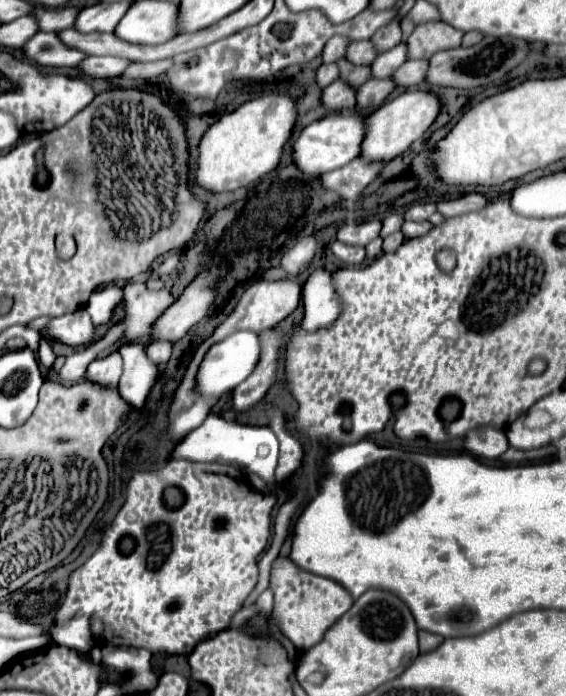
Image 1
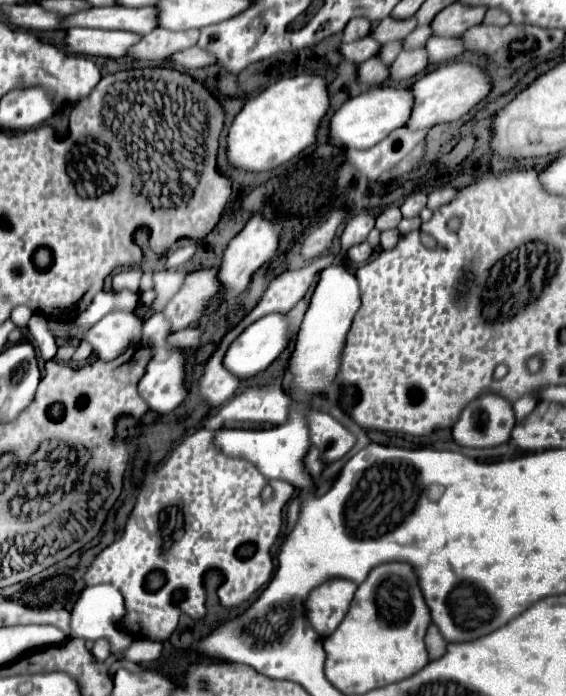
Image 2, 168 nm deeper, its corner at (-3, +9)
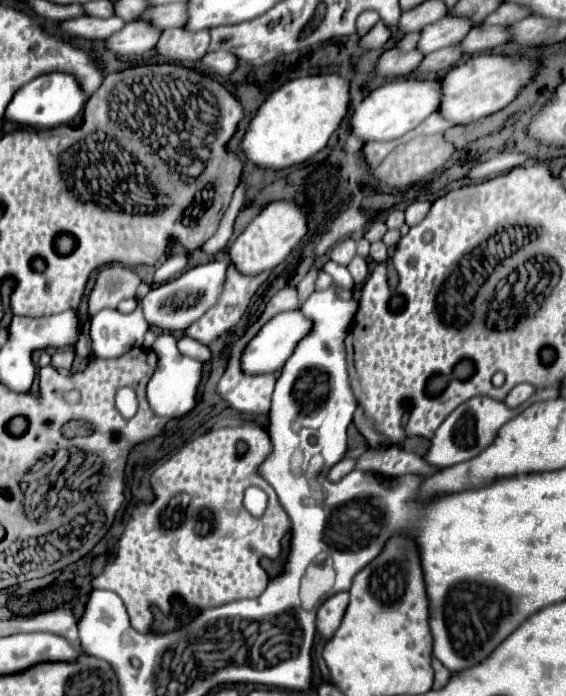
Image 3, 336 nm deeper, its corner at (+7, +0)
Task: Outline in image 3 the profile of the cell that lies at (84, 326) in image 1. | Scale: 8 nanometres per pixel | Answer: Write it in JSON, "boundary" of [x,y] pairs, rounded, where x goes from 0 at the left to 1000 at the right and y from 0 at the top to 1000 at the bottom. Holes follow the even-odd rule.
{"boundary":[[[180,444],[163,455],[159,464],[159,490],[163,507],[177,516],[208,513],[233,499],[251,499],[261,464],[251,455],[251,447],[219,453],[205,444]]]}

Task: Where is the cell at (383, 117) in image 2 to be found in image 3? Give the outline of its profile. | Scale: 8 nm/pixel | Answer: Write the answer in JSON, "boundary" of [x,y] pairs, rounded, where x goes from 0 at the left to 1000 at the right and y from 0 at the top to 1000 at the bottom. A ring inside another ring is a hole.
{"boundary":[[[700,114],[661,128],[618,165],[618,191],[640,205],[654,203],[693,203],[714,191],[739,182],[760,162],[774,159],[777,151],[774,116],[739,116],[739,114]]]}

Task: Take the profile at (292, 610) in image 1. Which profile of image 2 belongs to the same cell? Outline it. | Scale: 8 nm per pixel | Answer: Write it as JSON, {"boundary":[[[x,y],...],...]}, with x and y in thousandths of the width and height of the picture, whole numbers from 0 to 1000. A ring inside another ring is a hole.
{"boundary":[[[580,833],[569,842],[562,842],[541,862],[544,891],[562,905],[569,917],[583,914],[604,888],[611,885],[618,865],[629,851],[629,839],[622,833]]]}

